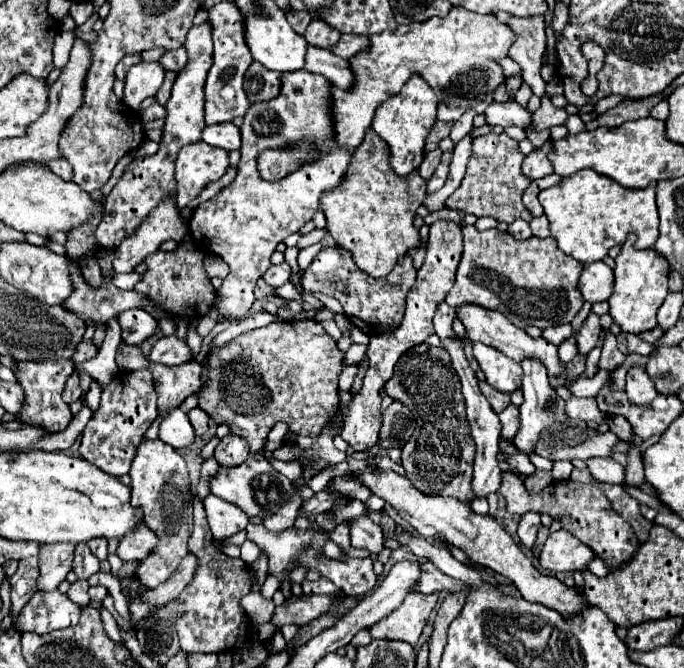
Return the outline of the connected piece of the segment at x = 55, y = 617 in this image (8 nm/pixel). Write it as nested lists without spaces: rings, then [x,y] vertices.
[[[37,591],[19,613],[15,629],[49,633],[55,629],[77,625],[79,615],[81,615],[79,605],[75,605],[67,595],[59,591]]]

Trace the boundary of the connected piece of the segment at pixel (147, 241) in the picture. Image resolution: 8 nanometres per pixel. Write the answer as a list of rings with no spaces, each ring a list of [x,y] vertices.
[[[165,199],[159,207],[141,223],[141,227],[125,239],[115,249],[113,267],[115,273],[131,273],[147,255],[155,253],[159,245],[167,239],[175,239],[177,243],[187,233],[187,223],[181,221],[177,213],[177,205],[173,199]]]

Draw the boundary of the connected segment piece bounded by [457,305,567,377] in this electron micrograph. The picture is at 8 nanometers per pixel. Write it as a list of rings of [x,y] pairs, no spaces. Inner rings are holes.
[[[465,305],[463,309],[457,311],[457,317],[459,317],[459,319],[463,321],[463,325],[467,327],[467,337],[469,337],[473,343],[475,343],[475,341],[483,341],[485,345],[491,345],[491,347],[503,351],[503,353],[505,353],[507,357],[511,357],[515,363],[521,363],[521,361],[527,359],[527,357],[535,357],[535,359],[539,359],[539,361],[545,365],[549,377],[563,377],[563,373],[565,373],[567,367],[565,367],[565,363],[559,359],[557,347],[551,345],[551,343],[547,343],[547,341],[543,341],[543,337],[539,337],[539,339],[529,337],[523,329],[511,325],[511,321],[507,321],[507,317],[503,317],[503,313],[499,313],[499,311],[489,311],[489,309],[477,307],[477,305]]]

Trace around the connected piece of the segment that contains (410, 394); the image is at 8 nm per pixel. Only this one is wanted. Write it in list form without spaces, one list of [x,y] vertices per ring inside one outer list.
[[[427,343],[415,345],[395,365],[393,377],[385,383],[385,393],[407,405],[417,421],[417,429],[403,445],[401,463],[411,483],[427,495],[447,495],[463,503],[473,499],[471,477],[475,459],[475,441],[471,441],[463,393],[459,393],[459,375],[443,347]]]

